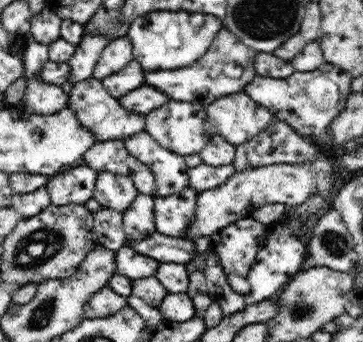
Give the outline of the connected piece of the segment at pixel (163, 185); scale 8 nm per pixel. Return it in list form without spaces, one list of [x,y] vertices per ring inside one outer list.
[[[145,130],[124,138],[128,154],[150,167],[155,176],[158,197],[166,197],[188,187],[188,168],[202,164],[198,154],[180,156],[162,148]]]

